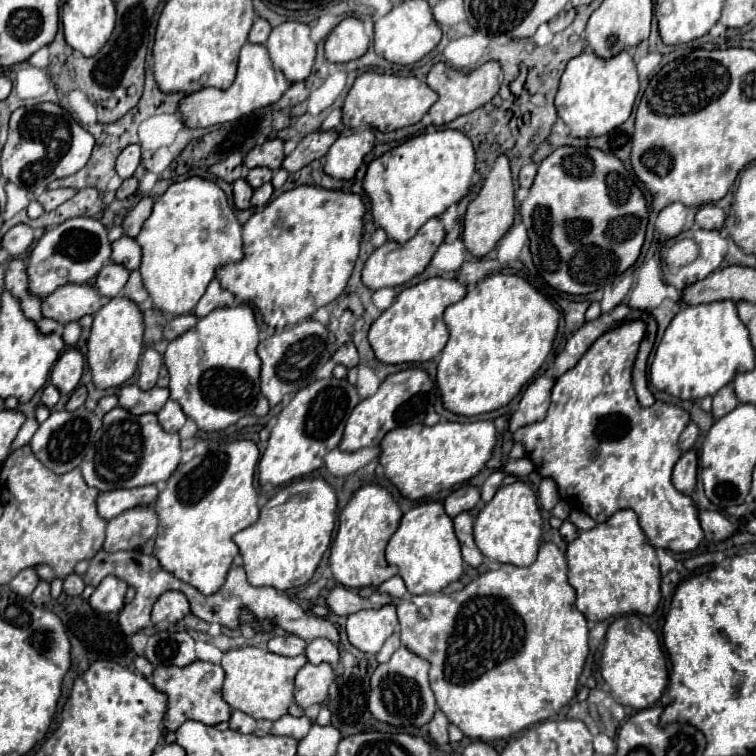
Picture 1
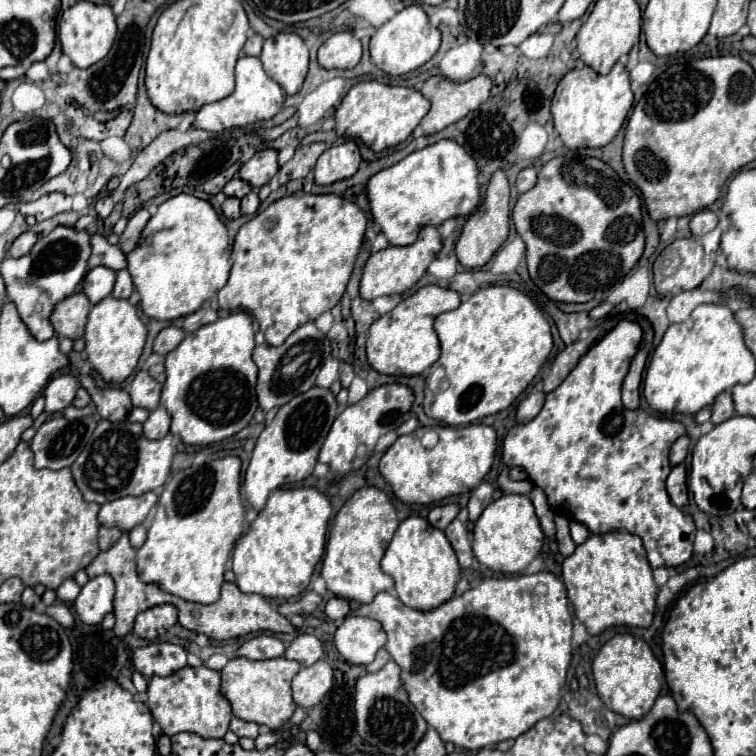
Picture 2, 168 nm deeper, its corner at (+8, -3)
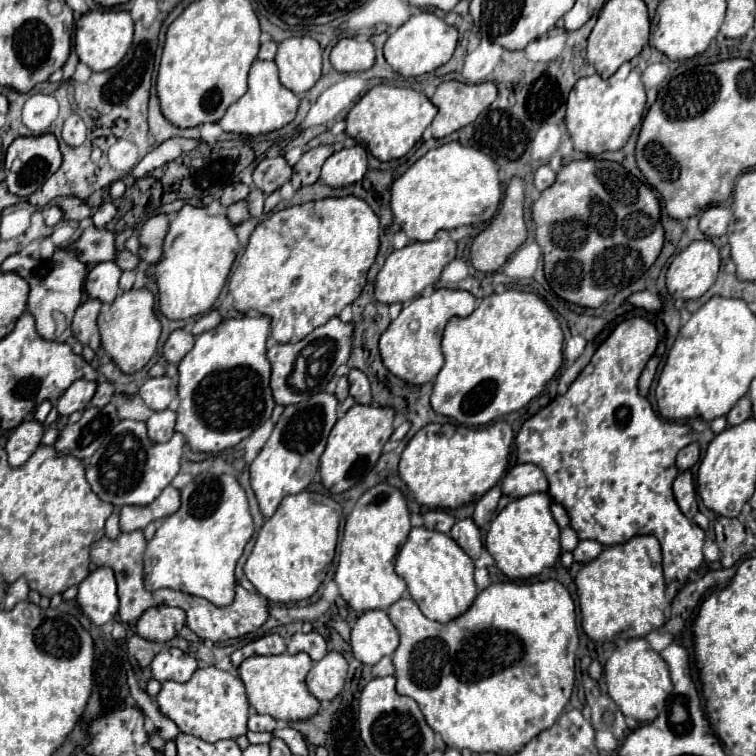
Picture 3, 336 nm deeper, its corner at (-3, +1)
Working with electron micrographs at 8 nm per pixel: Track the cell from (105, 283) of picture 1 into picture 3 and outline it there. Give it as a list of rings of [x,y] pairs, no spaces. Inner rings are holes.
[[[114,261],[98,263],[90,269],[86,275],[86,293],[90,297],[100,299],[102,303],[112,303],[114,297],[118,295],[118,281],[120,281],[122,269]]]

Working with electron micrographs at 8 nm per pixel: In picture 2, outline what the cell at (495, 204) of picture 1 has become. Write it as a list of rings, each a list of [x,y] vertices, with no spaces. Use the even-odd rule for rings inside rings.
[[[495,171],[489,185],[487,185],[485,201],[477,207],[475,213],[469,215],[469,219],[461,231],[461,237],[455,245],[455,253],[457,253],[459,263],[465,269],[483,267],[493,257],[493,253],[505,243],[507,235],[509,235],[509,181],[503,171]]]

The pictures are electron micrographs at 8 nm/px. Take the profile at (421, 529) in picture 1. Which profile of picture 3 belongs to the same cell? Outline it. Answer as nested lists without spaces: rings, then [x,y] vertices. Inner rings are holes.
[[[412,527],[408,533],[408,539],[396,557],[396,573],[406,581],[408,593],[420,611],[428,619],[440,623],[452,621],[452,617],[464,613],[478,593],[474,583],[474,561],[450,535],[426,527]]]

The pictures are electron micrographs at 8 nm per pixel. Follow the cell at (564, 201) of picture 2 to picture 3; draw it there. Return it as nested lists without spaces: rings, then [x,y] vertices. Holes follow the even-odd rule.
[[[582,159],[562,165],[556,181],[532,203],[530,213],[536,223],[536,241],[544,255],[544,275],[550,287],[558,297],[582,307],[600,307],[616,291],[640,279],[656,261],[664,243],[660,203],[654,191],[614,161]]]

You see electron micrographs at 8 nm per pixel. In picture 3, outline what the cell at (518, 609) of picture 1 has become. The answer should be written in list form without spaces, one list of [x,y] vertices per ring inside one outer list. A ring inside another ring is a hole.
[[[548,579],[548,581],[536,581],[536,583],[514,583],[514,581],[506,581],[506,583],[494,583],[494,585],[490,585],[490,587],[486,587],[484,591],[480,591],[478,593],[478,597],[474,599],[474,603],[468,607],[468,611],[466,613],[462,613],[462,615],[458,615],[456,619],[452,619],[452,621],[448,621],[448,623],[438,623],[438,621],[430,621],[428,617],[424,617],[424,613],[420,611],[420,607],[410,599],[410,597],[404,597],[404,599],[398,599],[394,605],[390,605],[388,609],[386,609],[386,613],[388,613],[388,617],[390,617],[390,621],[394,623],[394,627],[398,629],[398,633],[400,633],[400,645],[398,645],[398,649],[394,651],[394,655],[392,655],[392,659],[394,659],[394,667],[396,667],[396,679],[398,679],[398,683],[396,683],[396,691],[400,693],[400,695],[408,695],[408,697],[412,697],[418,705],[420,705],[420,709],[422,709],[422,713],[424,713],[424,717],[426,717],[426,721],[428,721],[428,725],[436,731],[436,733],[440,733],[440,737],[444,739],[444,743],[448,745],[448,747],[456,747],[456,749],[470,749],[470,751],[474,751],[474,753],[486,753],[486,751],[492,751],[492,753],[498,753],[498,755],[512,755],[512,753],[516,753],[516,751],[520,751],[532,737],[536,737],[540,731],[544,731],[544,729],[548,729],[548,727],[552,727],[554,725],[554,721],[556,721],[556,717],[564,711],[564,707],[566,707],[566,703],[570,701],[570,695],[572,695],[572,689],[574,689],[574,665],[576,665],[576,651],[578,651],[578,631],[576,631],[576,611],[574,611],[574,601],[572,601],[572,597],[570,597],[570,593],[568,593],[568,589],[560,583],[560,581],[556,581],[556,579]]]

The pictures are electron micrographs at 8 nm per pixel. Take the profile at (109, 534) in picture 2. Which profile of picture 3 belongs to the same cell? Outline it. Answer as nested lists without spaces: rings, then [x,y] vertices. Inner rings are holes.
[[[114,511],[114,513],[108,517],[108,521],[106,521],[106,537],[108,537],[108,539],[118,539],[118,535],[120,535],[118,513]]]

